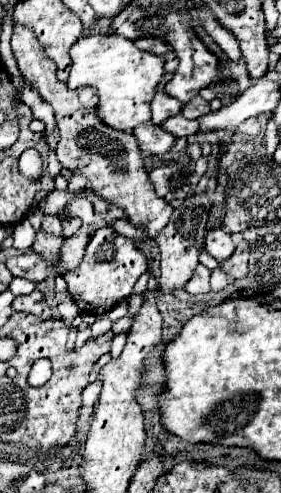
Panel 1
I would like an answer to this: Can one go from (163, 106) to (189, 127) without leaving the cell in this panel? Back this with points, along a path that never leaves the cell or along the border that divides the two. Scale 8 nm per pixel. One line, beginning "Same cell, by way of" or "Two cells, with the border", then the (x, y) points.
Two cells, with the border (161, 126), (164, 123), (164, 120), (173, 118), (175, 115), (181, 114)

